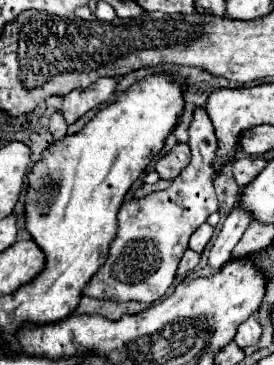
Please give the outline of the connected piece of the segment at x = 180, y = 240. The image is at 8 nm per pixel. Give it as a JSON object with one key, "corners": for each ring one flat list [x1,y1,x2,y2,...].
{"corners":[[204,108,194,110,188,134,192,160,172,182,172,186,122,204,118,214,118,236,110,246,106,264,86,286,86,296,116,302,154,302,172,286,178,262,188,250,190,236,212,212,218,210,218,198,214,192,214,160,218,140]]}

